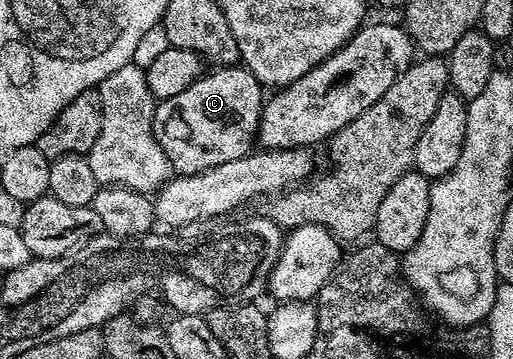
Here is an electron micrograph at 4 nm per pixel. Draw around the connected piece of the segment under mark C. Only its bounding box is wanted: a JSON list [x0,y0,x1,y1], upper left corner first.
[154,64,264,175]

